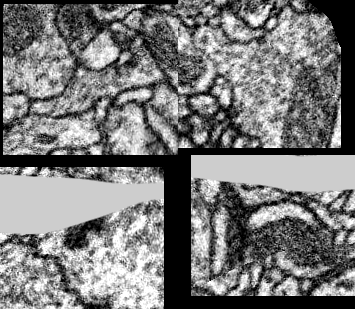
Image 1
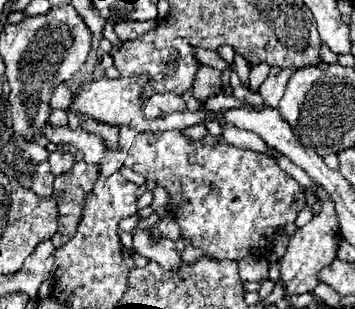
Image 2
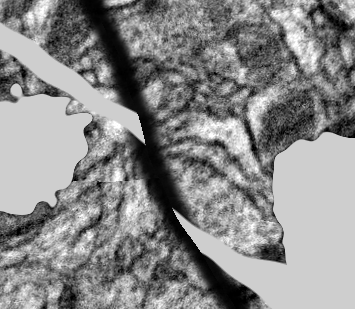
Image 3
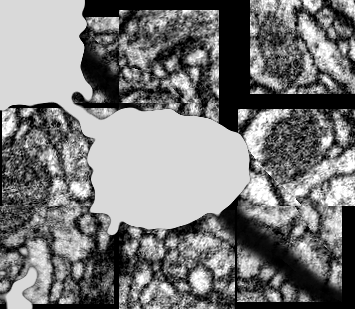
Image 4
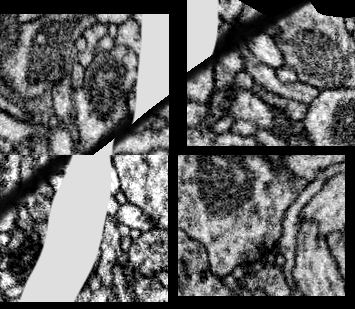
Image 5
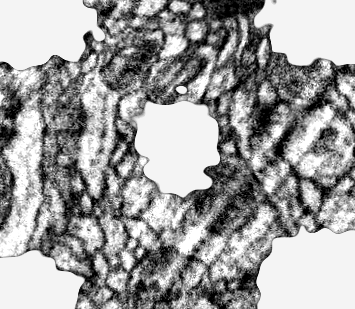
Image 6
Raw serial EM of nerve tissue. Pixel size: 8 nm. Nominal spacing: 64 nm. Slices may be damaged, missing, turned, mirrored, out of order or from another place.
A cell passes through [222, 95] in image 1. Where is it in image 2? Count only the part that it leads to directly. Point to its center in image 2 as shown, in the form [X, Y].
[207, 59]

